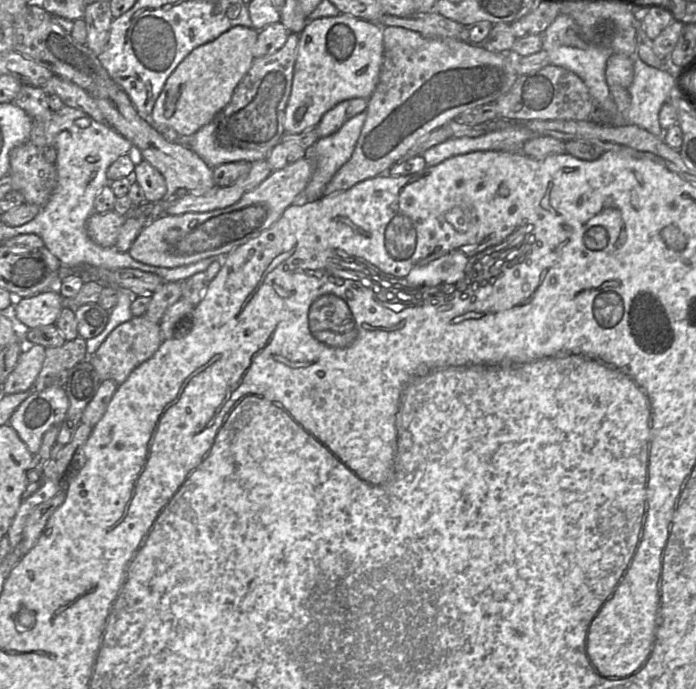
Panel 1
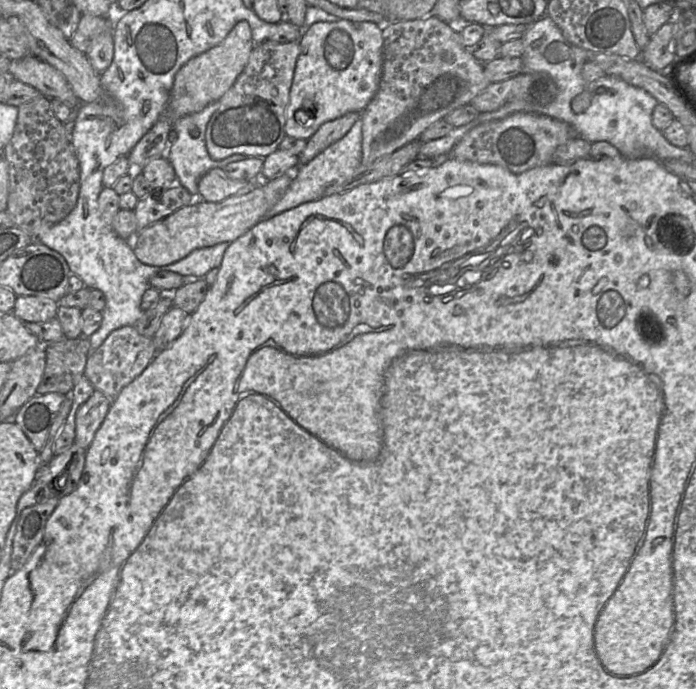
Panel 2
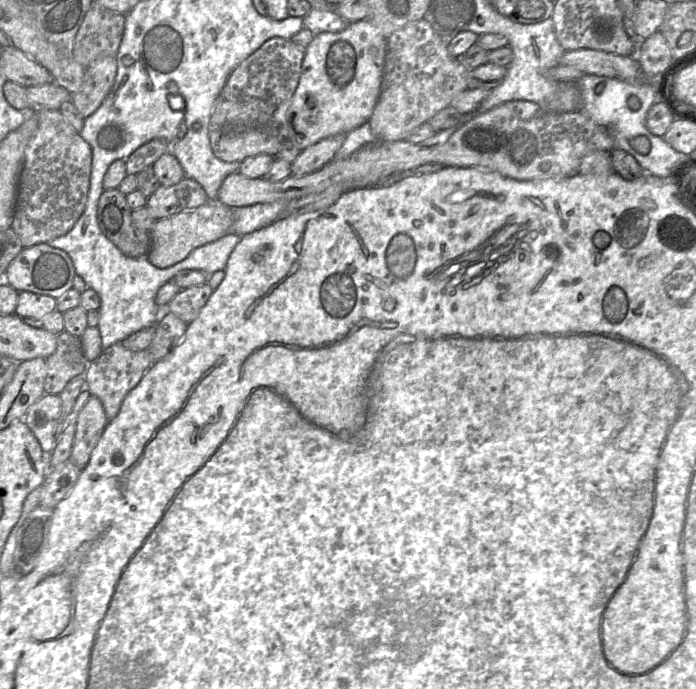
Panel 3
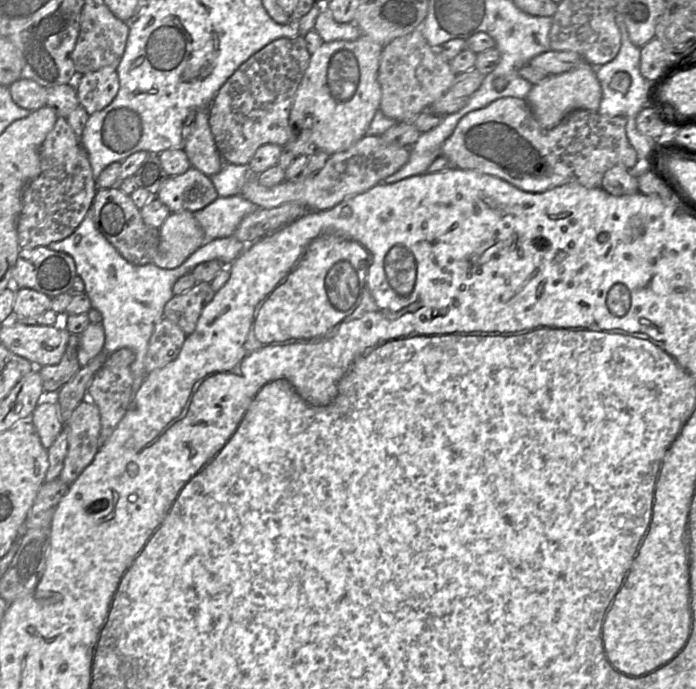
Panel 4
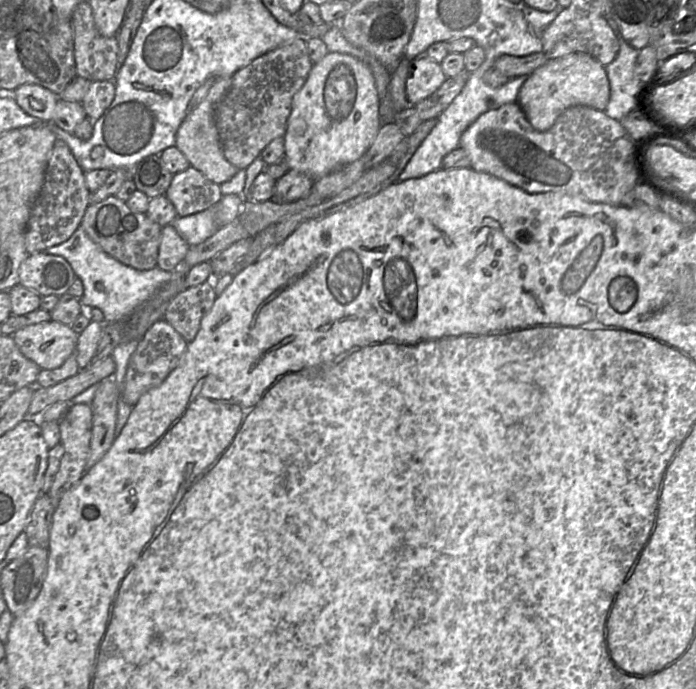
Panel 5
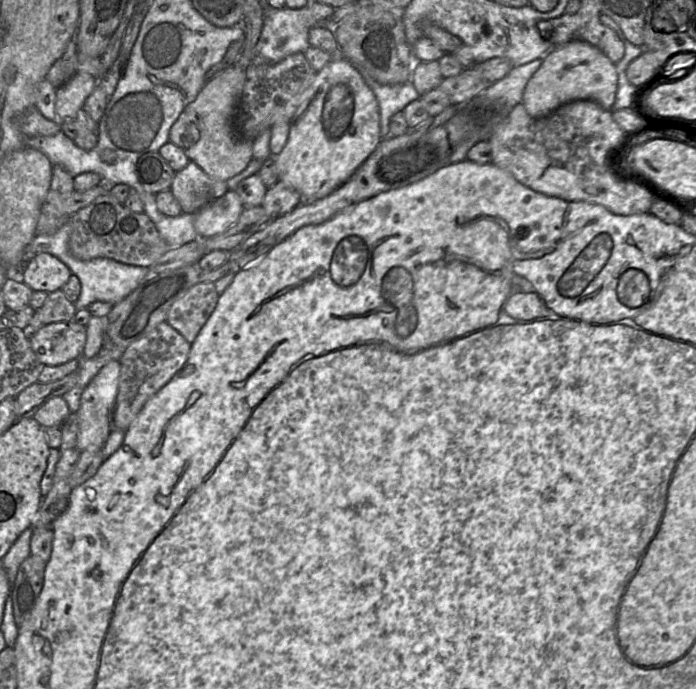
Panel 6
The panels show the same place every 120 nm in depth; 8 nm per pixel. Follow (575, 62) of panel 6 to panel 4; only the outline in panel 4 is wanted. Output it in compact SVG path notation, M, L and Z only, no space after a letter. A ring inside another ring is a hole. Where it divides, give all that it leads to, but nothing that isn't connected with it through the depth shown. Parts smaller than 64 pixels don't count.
M584 61L568 72L548 75L534 84L525 99L539 125L545 130L550 130L574 110L598 111L602 99L602 88L597 79L595 67Z

